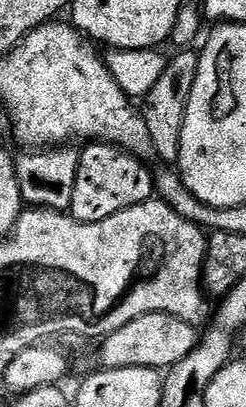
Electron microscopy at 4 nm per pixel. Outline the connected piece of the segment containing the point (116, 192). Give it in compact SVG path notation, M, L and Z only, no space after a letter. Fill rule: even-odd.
M90 144L81 151L78 159L78 171L76 172L76 188L72 192L72 200L68 203L69 213L78 222L99 222L124 208L132 208L141 202L149 202L155 197L156 178L150 175L150 170L145 161L135 158L133 154L127 154L116 146L109 144Z

